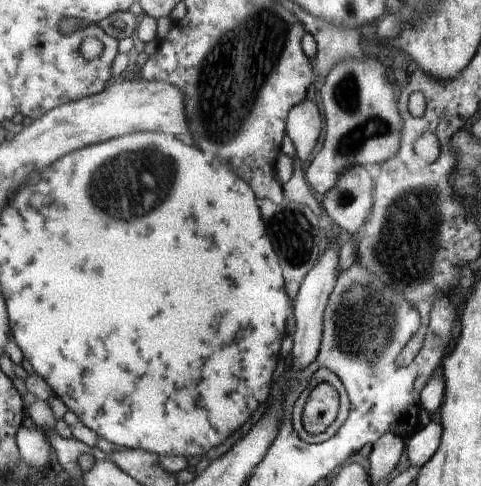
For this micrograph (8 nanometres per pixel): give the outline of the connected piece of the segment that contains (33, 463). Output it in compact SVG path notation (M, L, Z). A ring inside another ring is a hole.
M28 420L20 430L17 439L22 459L29 467L38 469L50 464L53 444L42 432L42 428Z

